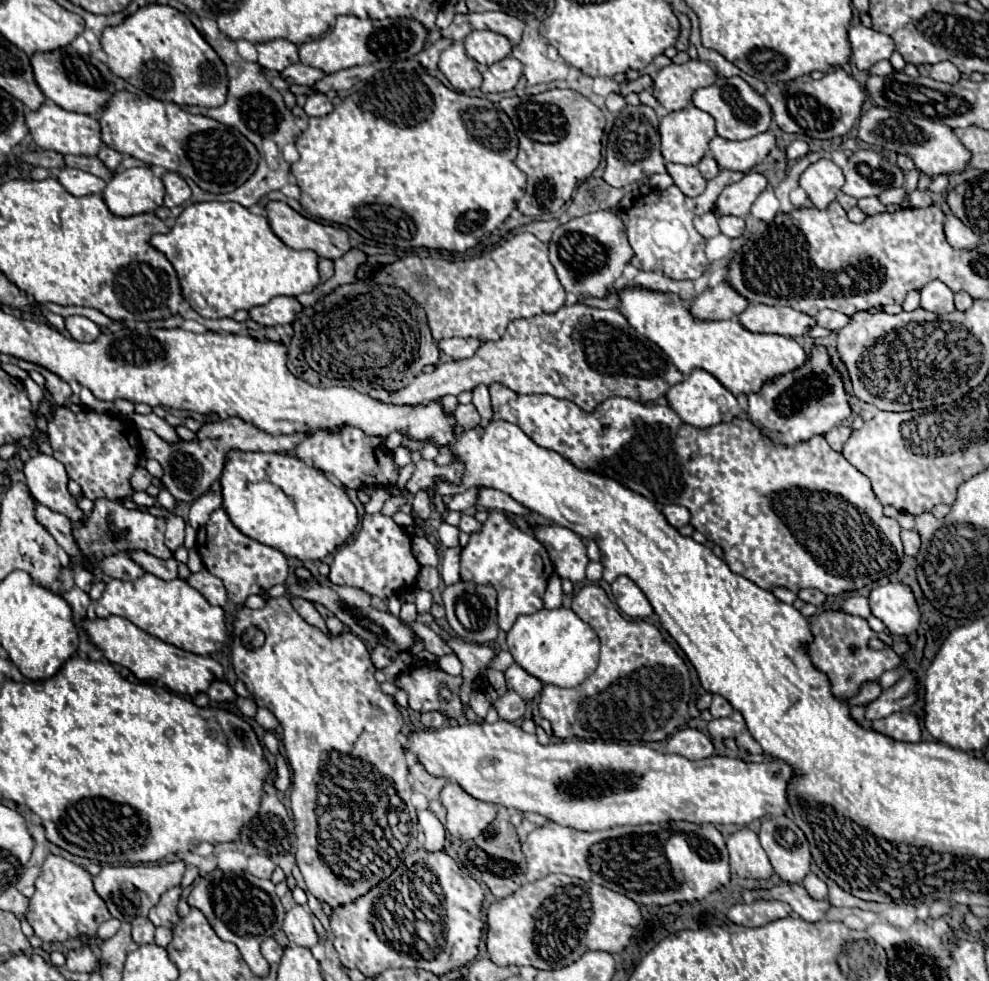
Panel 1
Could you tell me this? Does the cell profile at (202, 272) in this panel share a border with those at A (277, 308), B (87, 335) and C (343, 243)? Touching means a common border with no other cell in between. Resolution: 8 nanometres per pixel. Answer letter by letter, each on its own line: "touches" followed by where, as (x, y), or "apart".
A: touches (271, 299)
B: apart
C: touches (287, 244)

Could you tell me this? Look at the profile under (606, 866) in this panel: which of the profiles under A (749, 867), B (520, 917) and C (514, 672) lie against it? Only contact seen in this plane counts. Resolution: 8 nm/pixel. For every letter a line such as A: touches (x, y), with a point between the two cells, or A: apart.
A: touches (728, 856)
B: touches (591, 882)
C: apart

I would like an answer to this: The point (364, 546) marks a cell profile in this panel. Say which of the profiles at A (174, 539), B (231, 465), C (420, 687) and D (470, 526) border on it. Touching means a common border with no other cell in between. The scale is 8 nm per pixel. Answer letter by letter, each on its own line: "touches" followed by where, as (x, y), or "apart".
A: apart
B: touches (344, 542)
C: apart
D: apart

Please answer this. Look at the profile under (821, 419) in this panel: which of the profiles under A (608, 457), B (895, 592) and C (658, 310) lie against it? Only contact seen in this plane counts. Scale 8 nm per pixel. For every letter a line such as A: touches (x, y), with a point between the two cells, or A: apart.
A: touches (791, 445)
B: apart
C: touches (777, 375)

